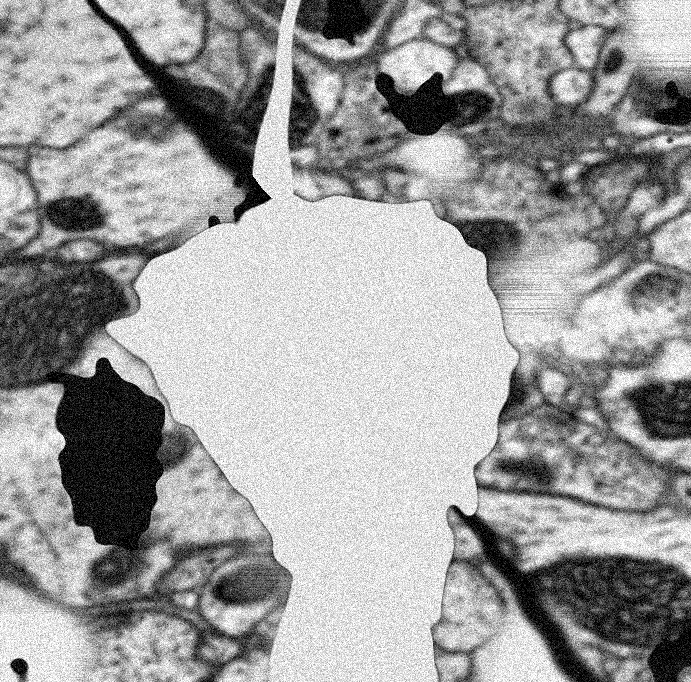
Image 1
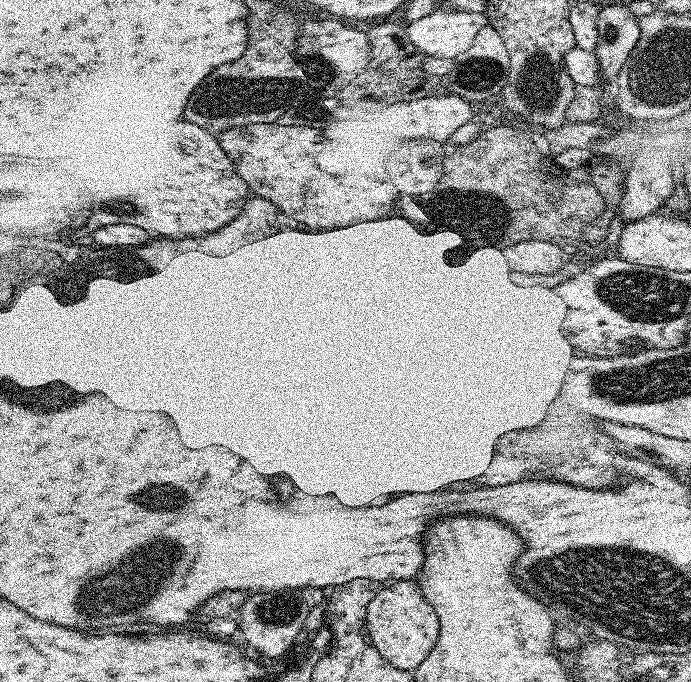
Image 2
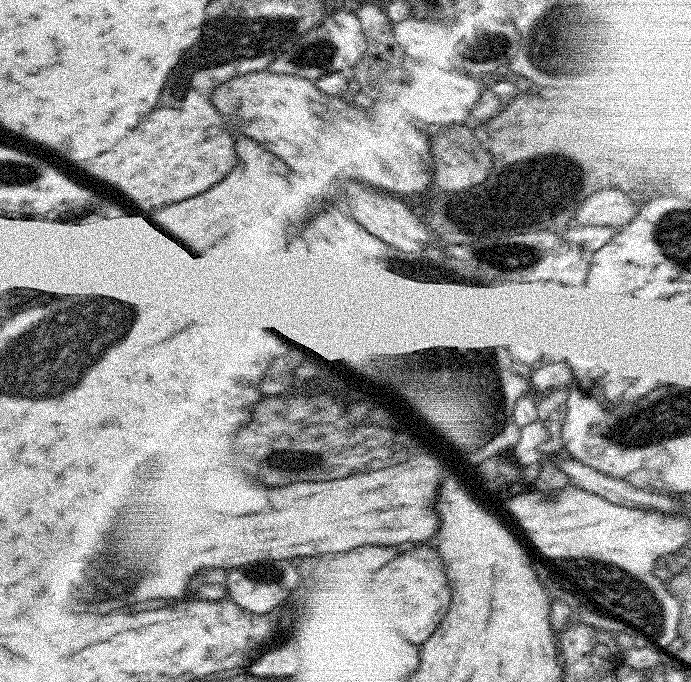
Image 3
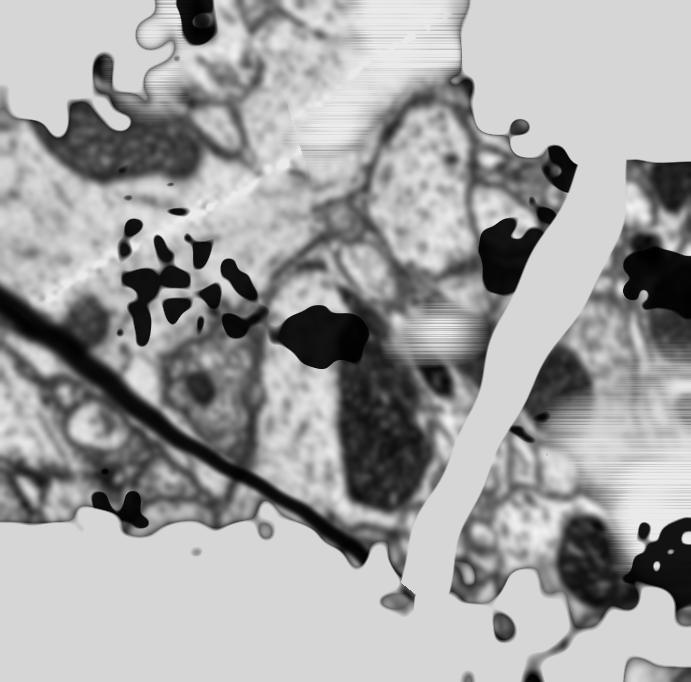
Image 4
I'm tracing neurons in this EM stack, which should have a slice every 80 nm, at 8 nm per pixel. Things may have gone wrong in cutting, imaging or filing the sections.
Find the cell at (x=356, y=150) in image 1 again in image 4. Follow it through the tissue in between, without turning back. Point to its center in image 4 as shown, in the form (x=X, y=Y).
(x=528, y=181)

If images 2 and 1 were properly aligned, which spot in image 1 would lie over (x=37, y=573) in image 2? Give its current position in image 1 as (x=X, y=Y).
(x=46, y=550)

